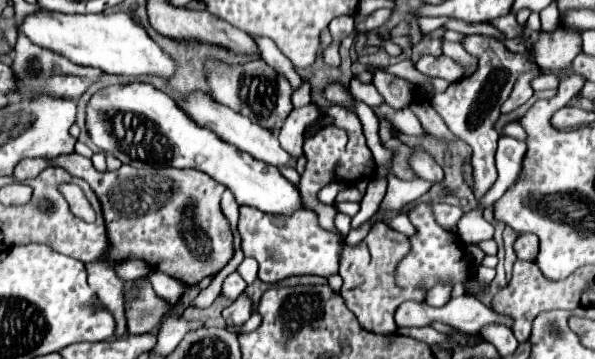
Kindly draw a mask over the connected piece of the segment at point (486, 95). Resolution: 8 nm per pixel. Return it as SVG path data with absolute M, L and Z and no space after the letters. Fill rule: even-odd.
M464 35L460 39L462 47L478 57L478 69L450 85L444 93L436 93L430 105L434 111L444 119L448 129L462 141L466 141L472 147L472 167L474 167L474 195L480 199L496 181L496 167L494 167L494 155L496 155L496 143L498 143L498 131L494 129L496 119L500 117L500 105L508 99L516 79L524 71L536 69L534 57L530 53L512 53L504 47L500 39L486 37L486 35Z

